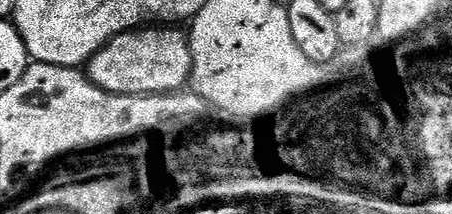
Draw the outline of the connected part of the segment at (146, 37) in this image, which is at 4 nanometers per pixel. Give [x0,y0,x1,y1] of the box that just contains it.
[85,27,191,95]

